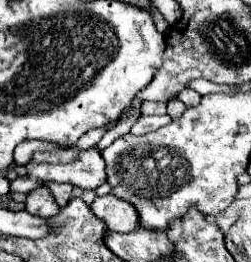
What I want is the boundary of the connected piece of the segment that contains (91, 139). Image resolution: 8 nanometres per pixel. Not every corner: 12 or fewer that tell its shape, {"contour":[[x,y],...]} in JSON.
{"contour":[[115,123],[85,133],[75,147],[89,149],[103,137]]}

